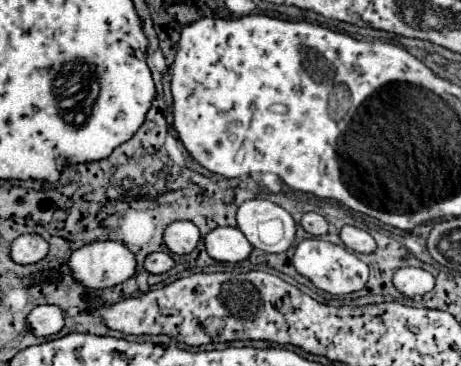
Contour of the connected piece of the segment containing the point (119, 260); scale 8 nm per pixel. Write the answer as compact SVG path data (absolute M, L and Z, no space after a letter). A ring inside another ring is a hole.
M94 241L76 249L68 261L74 277L90 289L106 289L136 273L136 257L118 241Z

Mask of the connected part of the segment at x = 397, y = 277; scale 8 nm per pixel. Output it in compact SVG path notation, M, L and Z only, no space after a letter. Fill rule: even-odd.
M402 267L394 273L394 287L406 297L416 297L434 289L434 277L426 269Z

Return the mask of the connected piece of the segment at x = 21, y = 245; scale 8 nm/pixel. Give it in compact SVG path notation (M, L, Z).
M30 233L30 235L20 235L16 241L12 241L10 245L10 257L16 263L38 263L40 259L44 259L44 255L48 253L48 243L44 241L44 237Z

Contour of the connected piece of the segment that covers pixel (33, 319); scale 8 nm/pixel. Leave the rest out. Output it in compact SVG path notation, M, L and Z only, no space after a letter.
M38 305L28 315L28 325L38 337L56 335L64 327L64 311L56 305Z

